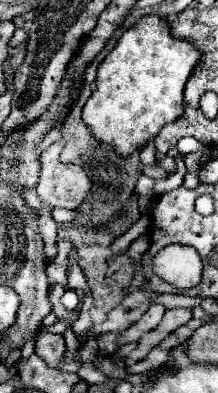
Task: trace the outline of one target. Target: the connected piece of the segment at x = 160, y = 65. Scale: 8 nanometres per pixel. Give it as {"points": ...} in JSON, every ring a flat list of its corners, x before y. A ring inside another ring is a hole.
{"points":[[141,17,121,35,113,51,99,65,97,89,83,107,83,121,99,141,111,143,119,155,131,155,153,139,163,125,183,115,183,89,199,57,201,51,191,41,171,35,165,17]]}

